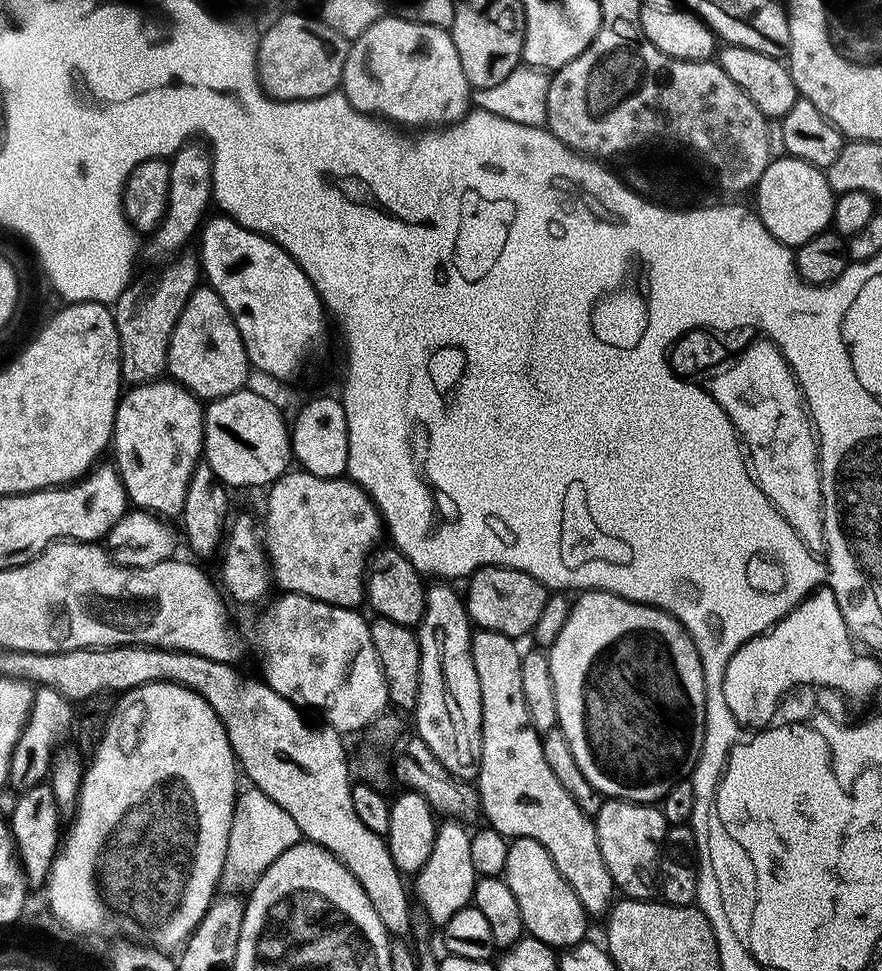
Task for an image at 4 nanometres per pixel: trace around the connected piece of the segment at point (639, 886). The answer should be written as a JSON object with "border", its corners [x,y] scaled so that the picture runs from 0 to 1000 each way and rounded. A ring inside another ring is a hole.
{"border":[[[689,822],[681,827],[673,848],[678,875],[683,875],[683,888],[687,888],[687,896],[692,896],[700,920],[713,927],[740,926],[746,919],[746,891],[760,852],[752,836],[738,828]]]}

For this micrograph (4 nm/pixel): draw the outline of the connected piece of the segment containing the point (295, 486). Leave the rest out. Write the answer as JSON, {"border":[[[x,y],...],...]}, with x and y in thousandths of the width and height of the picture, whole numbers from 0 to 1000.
{"border":[[[328,484],[316,490],[303,507],[304,524],[299,527],[297,544],[302,549],[302,567],[310,598],[319,601],[323,611],[337,610],[340,614],[350,614],[379,624],[407,627],[415,618],[420,571],[427,567],[430,556],[438,552],[435,535],[415,505],[390,490],[371,494],[344,484]]]}

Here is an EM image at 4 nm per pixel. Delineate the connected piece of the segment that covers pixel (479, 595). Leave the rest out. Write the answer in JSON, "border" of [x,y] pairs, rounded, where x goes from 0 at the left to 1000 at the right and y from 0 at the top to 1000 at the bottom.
{"border":[[[553,581],[529,594],[531,636],[541,648],[550,647],[565,653],[574,653],[582,657],[598,656],[602,652],[615,626],[622,616],[622,607],[611,601],[601,591],[582,585],[570,585],[563,581]]]}

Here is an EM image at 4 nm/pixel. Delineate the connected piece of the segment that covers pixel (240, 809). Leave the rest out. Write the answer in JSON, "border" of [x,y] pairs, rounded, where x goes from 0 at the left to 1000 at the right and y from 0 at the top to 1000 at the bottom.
{"border":[[[285,809],[278,811],[268,822],[268,832],[263,835],[263,850],[259,860],[259,870],[254,881],[254,900],[252,903],[253,913],[259,917],[272,917],[278,912],[289,910],[291,904],[300,898],[311,887],[329,871],[341,868],[342,862],[334,849],[333,842],[315,830],[297,814]]]}

